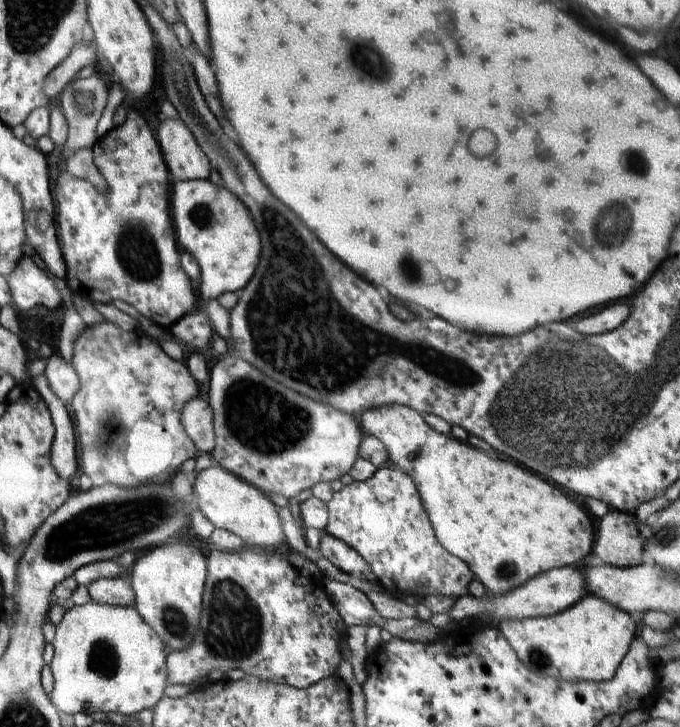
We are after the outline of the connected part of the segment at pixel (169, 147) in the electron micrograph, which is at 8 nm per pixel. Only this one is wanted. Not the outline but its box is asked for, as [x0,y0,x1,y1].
[156,120,212,181]

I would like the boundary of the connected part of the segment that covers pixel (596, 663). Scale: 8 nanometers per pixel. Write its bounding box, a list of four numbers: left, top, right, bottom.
[499,594,638,682]

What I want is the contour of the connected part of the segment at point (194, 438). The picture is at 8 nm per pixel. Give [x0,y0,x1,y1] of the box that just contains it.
[179,394,215,453]

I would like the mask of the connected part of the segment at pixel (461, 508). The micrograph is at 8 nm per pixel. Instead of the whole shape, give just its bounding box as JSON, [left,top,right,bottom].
[360,405,596,595]

